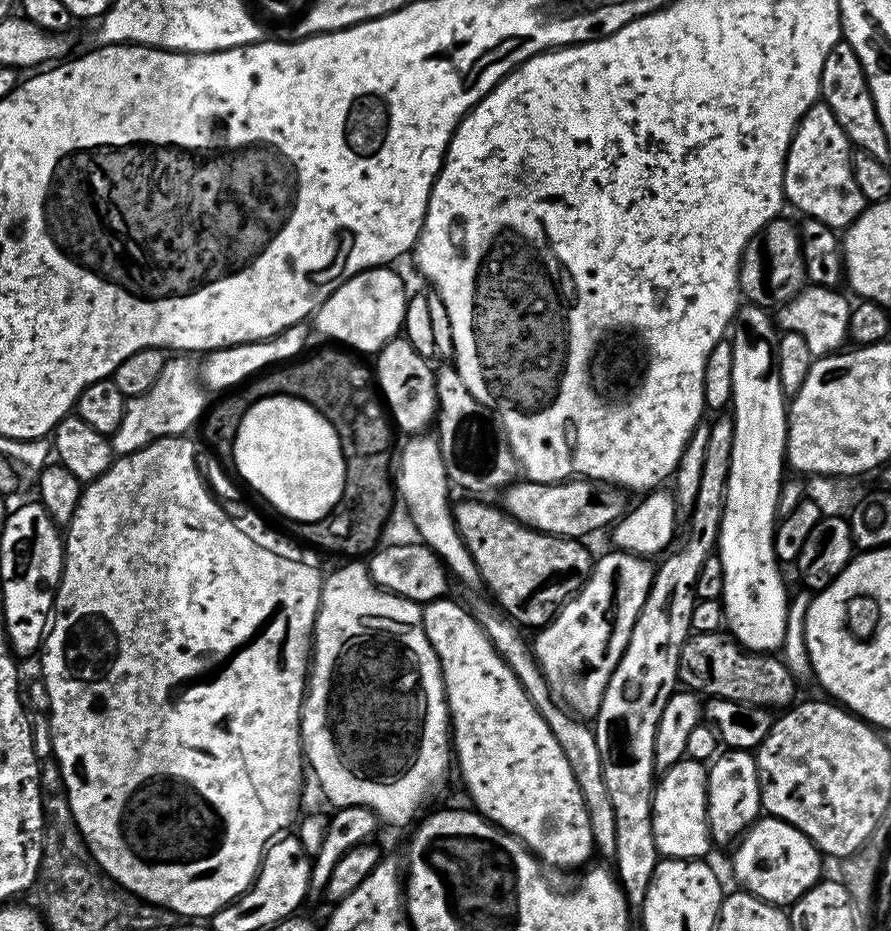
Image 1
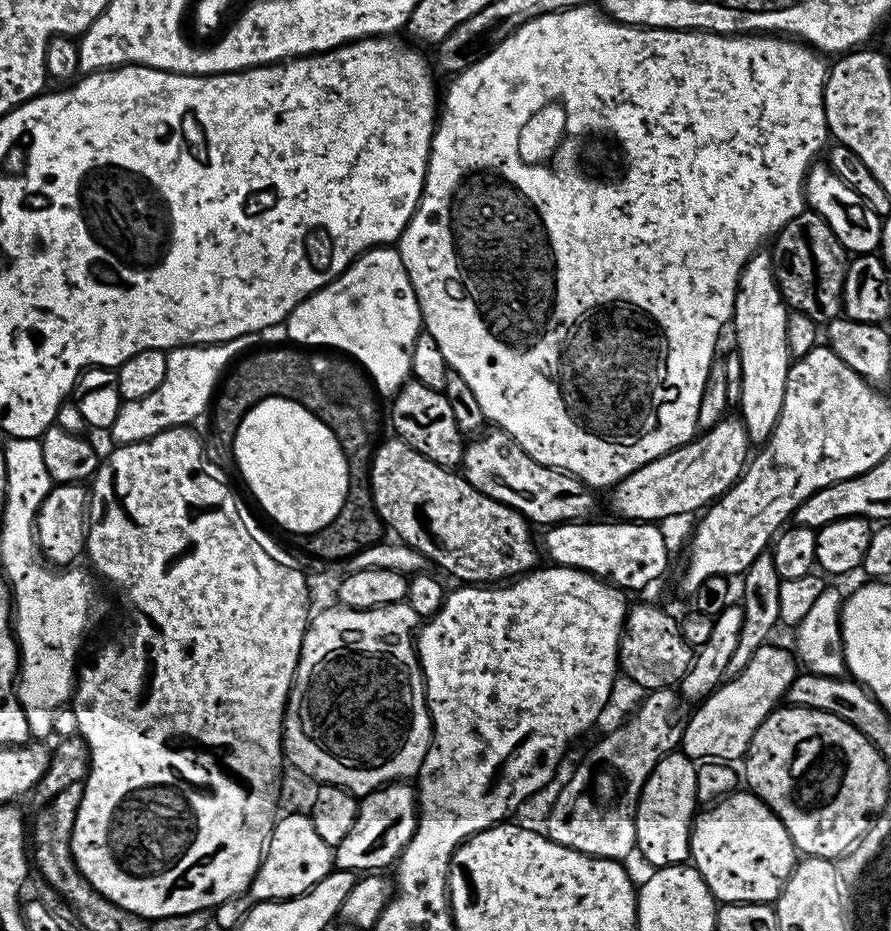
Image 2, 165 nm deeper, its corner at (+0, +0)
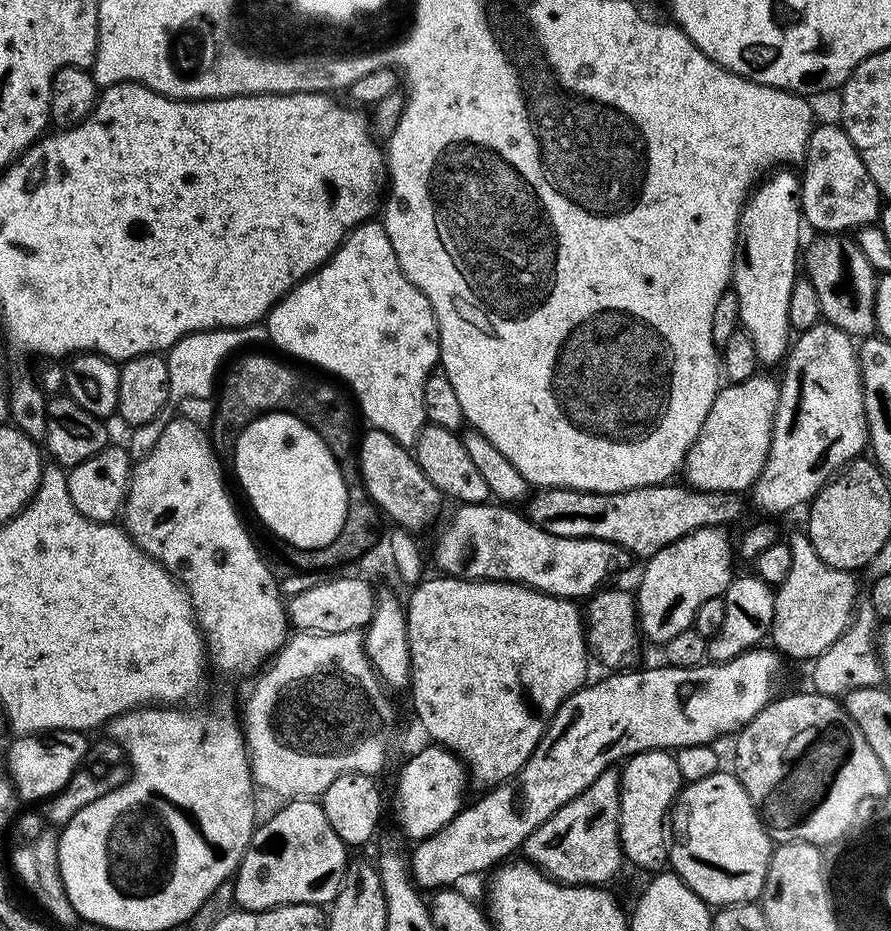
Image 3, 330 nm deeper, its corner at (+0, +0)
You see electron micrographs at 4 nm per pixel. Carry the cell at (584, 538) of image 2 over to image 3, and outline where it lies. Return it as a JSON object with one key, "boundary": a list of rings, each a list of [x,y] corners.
{"boundary":[[[500,502],[461,504],[449,520],[439,521],[436,545],[432,548],[432,560],[446,576],[458,576],[462,580],[507,580],[510,584],[524,584],[542,593],[564,599],[582,600],[595,595],[612,576],[632,562],[631,553],[616,543],[600,539],[563,538],[542,530],[525,515],[516,513],[512,506]]]}

